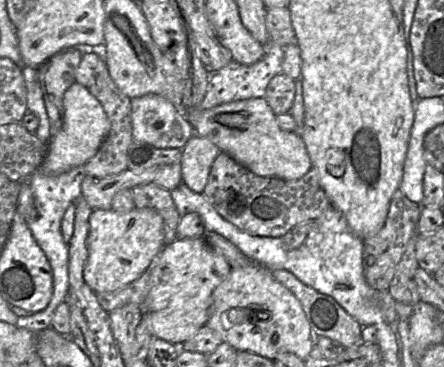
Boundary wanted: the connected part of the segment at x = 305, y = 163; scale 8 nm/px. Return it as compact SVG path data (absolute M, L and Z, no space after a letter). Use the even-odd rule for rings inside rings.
M250 98L202 109L199 105L184 112L194 133L208 138L219 149L258 176L297 180L312 167L305 143L296 132L279 127L276 114L264 98Z

